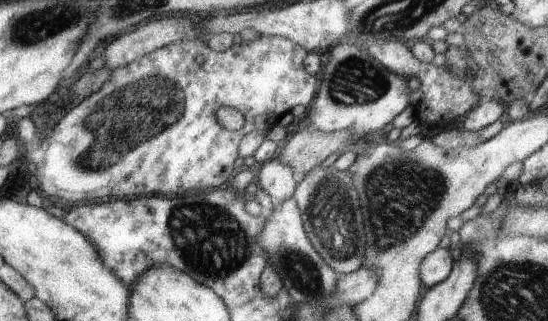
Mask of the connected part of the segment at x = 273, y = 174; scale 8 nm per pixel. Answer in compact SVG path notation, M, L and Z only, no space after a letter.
M276 156L263 164L257 180L261 190L269 196L274 204L282 203L291 197L296 185L292 170L279 161Z

